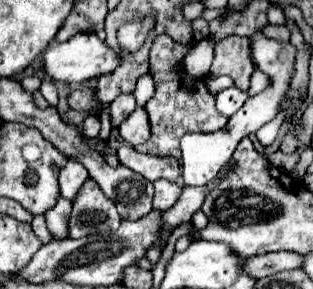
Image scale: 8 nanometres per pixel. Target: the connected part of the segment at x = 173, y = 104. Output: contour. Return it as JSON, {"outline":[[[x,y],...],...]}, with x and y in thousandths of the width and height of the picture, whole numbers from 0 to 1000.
{"outline":[[[498,125],[479,173],[479,256],[498,284],[498,318],[466,353],[466,388],[486,429],[486,478],[435,512],[441,526],[486,540],[556,540],[575,564],[575,484],[588,464],[690,457],[728,422],[728,408],[690,388],[684,332],[658,304],[658,270],[607,263],[588,242],[588,194],[607,166],[620,166],[620,138],[613,152],[562,152],[543,125]]]}

